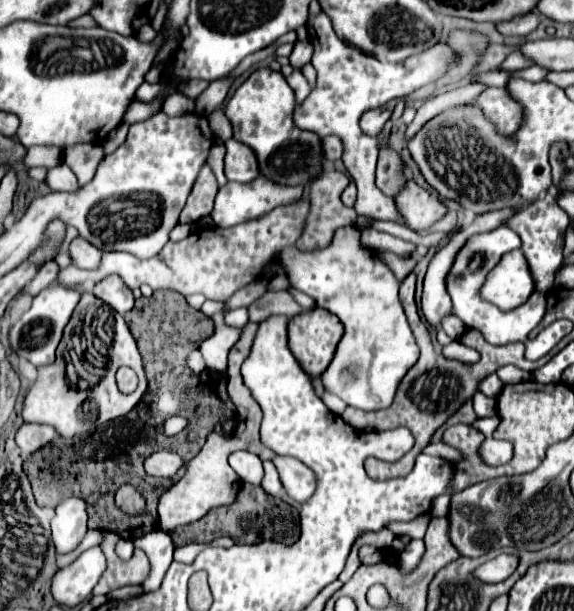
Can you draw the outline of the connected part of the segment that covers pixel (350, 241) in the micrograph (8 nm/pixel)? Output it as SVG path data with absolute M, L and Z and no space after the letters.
M350 225L338 229L326 249L302 253L290 247L282 251L280 261L286 265L290 285L310 295L318 307L340 317L344 325L344 337L322 375L324 387L350 407L364 411L386 409L402 377L420 357L414 333L398 299L400 283L394 273L386 265L380 265L372 251L360 245L360 233Z

